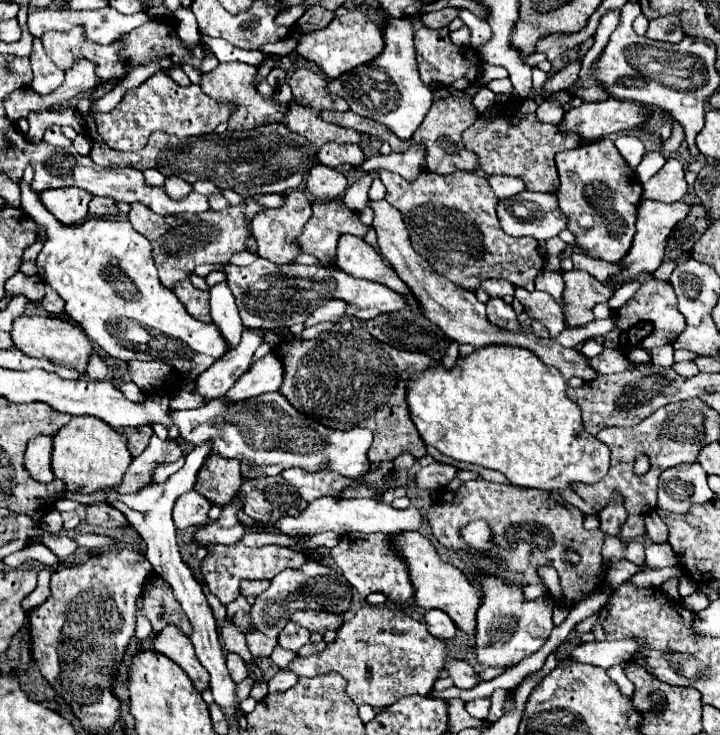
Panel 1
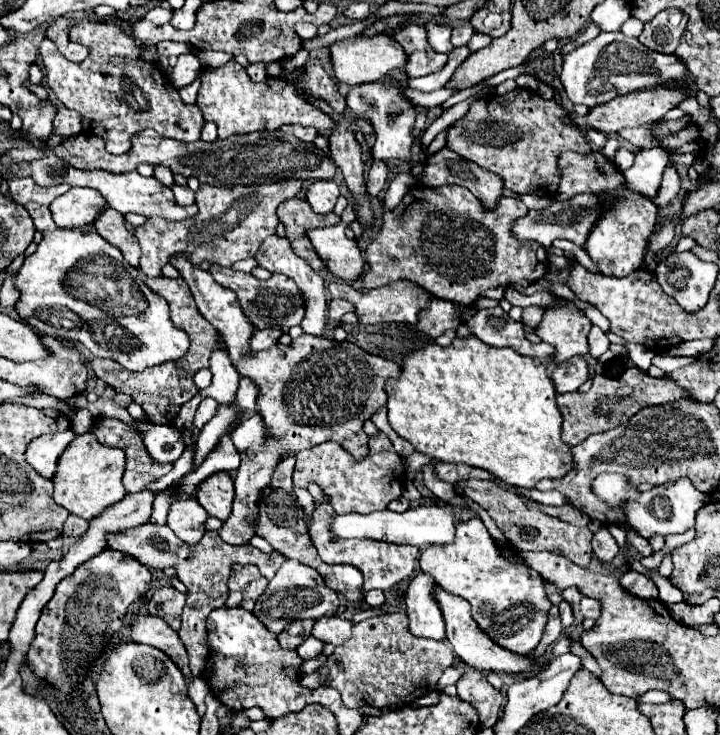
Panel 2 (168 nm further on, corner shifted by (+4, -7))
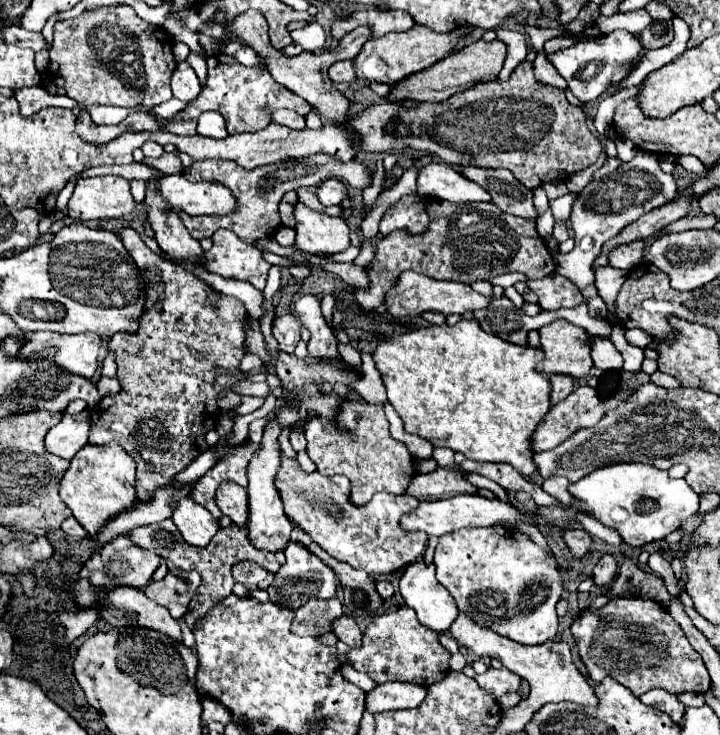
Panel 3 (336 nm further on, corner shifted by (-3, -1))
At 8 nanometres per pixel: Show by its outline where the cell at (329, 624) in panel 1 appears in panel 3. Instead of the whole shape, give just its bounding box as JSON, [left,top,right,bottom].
[331,615,361,647]

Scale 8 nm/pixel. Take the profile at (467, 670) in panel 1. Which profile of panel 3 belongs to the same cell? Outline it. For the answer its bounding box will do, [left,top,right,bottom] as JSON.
[475,667,521,699]

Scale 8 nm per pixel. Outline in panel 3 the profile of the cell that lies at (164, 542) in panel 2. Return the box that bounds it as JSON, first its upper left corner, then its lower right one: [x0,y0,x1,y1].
[129,519,279,629]

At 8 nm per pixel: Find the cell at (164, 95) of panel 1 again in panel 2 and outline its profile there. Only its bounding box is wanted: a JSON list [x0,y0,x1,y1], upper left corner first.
[40,23,204,155]

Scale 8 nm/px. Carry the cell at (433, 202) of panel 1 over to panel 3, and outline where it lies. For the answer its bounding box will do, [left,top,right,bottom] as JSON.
[353,199,555,309]

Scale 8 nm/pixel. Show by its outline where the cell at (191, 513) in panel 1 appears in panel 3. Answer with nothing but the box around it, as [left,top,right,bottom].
[173,495,219,547]

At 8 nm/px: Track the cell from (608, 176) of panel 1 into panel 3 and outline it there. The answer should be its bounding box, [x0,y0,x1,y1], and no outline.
[609,239,645,271]

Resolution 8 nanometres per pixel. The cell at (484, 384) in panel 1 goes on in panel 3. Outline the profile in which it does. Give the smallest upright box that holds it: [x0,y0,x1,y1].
[373,319,551,477]

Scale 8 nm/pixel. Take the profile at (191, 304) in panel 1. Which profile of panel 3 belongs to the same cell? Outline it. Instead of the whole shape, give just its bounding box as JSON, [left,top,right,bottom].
[89,227,245,501]

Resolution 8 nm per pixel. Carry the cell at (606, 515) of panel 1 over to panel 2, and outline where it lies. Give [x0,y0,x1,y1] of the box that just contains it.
[592,527,618,563]

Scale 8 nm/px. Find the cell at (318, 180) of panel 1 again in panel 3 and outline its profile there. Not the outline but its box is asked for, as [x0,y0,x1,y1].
[317,179,347,205]

